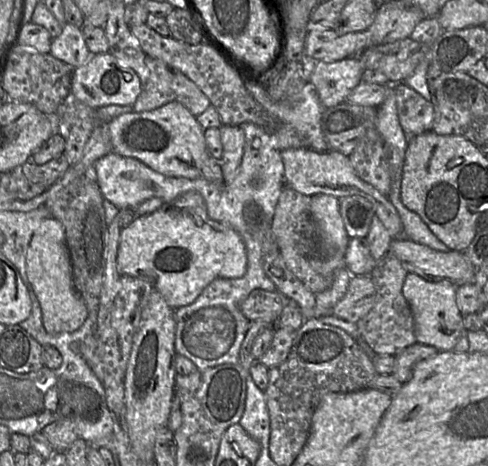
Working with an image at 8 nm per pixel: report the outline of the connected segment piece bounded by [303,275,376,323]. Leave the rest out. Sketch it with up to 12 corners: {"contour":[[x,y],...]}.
{"contour":[[352,275],[333,309],[304,311],[304,319],[335,316],[356,323],[373,308],[370,276]]}

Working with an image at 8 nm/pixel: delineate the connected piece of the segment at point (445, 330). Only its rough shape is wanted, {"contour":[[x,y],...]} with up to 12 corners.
{"contour":[[407,273],[416,342],[453,351],[466,333],[456,288]]}

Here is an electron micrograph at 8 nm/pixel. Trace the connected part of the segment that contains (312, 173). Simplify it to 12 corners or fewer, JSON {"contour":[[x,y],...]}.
{"contour":[[287,148],[288,187],[307,196],[363,196],[393,238],[397,210],[334,150]]}

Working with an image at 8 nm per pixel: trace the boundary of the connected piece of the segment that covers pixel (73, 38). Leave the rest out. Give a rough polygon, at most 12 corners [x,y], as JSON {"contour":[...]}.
{"contour":[[64,24],[50,53],[72,68],[91,55],[81,28]]}

